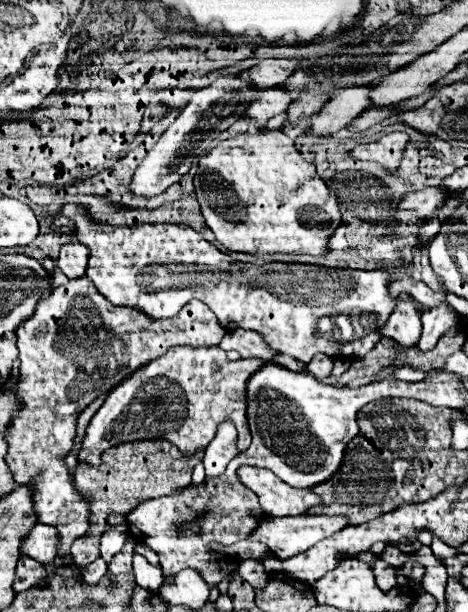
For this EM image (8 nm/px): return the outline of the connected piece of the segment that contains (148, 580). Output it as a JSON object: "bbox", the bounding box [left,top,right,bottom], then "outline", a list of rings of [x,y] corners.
{"bbox":[133,553,164,592],"outline":[[[134,553],[133,572],[138,586],[156,592],[164,578],[161,569],[152,566],[142,555]]]}

